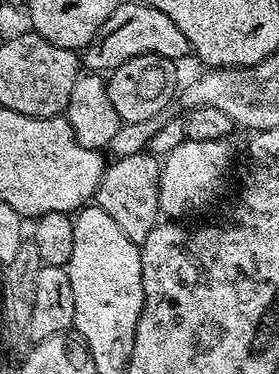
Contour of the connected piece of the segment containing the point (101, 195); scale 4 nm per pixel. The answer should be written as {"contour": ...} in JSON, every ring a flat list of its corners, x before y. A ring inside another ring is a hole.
{"contour":[[145,150,140,153,130,154,129,156,119,157,116,161,116,165,110,170,110,174,106,174,106,178,100,187,98,193,98,203,100,207,106,210,106,214,110,214,110,218,114,218,114,222,118,222,118,226,122,226,124,233,138,246,143,245,146,238,150,238,150,230,154,230,154,222,158,222,158,218,165,211,165,171,165,161,161,159,159,155]]}

